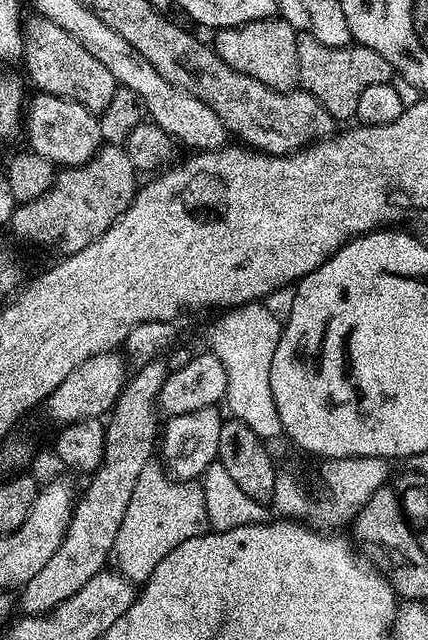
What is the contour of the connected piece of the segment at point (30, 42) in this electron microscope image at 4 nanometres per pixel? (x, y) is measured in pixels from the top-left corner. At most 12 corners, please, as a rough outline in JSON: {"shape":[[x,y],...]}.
{"shape":[[25,20],[25,78],[101,113],[114,78],[72,33]]}

